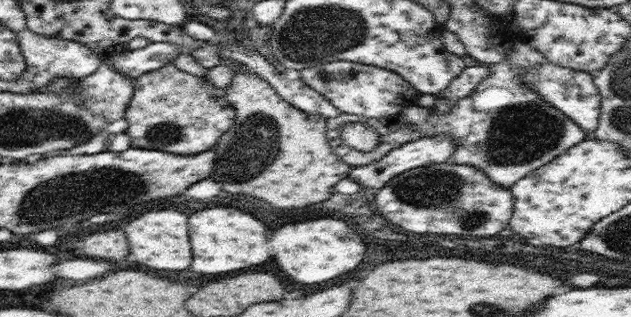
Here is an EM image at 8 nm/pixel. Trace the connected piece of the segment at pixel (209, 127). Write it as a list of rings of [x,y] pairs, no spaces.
[[[169,61],[160,69],[149,71],[135,79],[133,97],[129,101],[124,118],[128,122],[125,132],[131,136],[131,147],[193,155],[213,148],[221,135],[233,126],[236,112],[226,98],[226,89],[217,88],[209,80],[179,70],[173,61]]]

